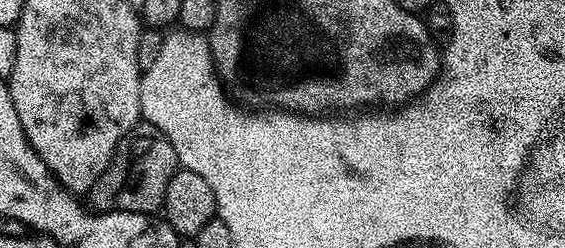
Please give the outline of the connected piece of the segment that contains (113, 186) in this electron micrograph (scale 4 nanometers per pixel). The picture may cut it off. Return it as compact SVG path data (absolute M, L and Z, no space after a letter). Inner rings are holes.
M142 121L122 138L108 169L100 173L96 185L88 193L88 203L95 212L140 211L154 213L166 201L168 181L172 181L180 164L176 149L156 125Z

